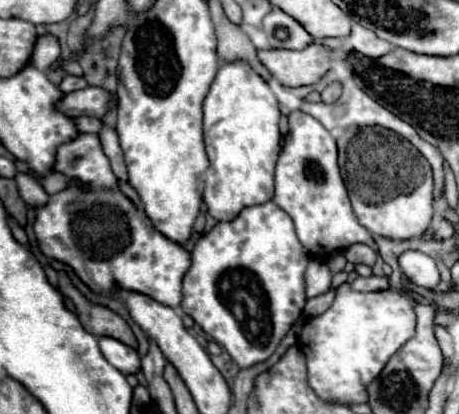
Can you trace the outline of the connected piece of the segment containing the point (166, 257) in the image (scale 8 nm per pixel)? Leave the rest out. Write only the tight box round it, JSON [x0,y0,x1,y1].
[35,133,191,309]

